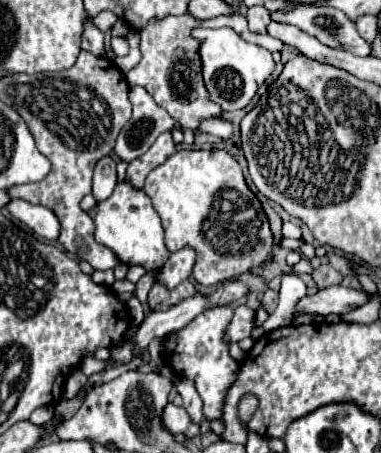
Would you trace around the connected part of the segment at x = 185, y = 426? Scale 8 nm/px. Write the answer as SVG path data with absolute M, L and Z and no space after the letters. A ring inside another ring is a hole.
M167 403L161 415L161 423L165 425L165 429L169 429L171 433L185 433L187 437L195 437L199 435L199 425L193 425L187 411L183 407L177 407L173 403Z

